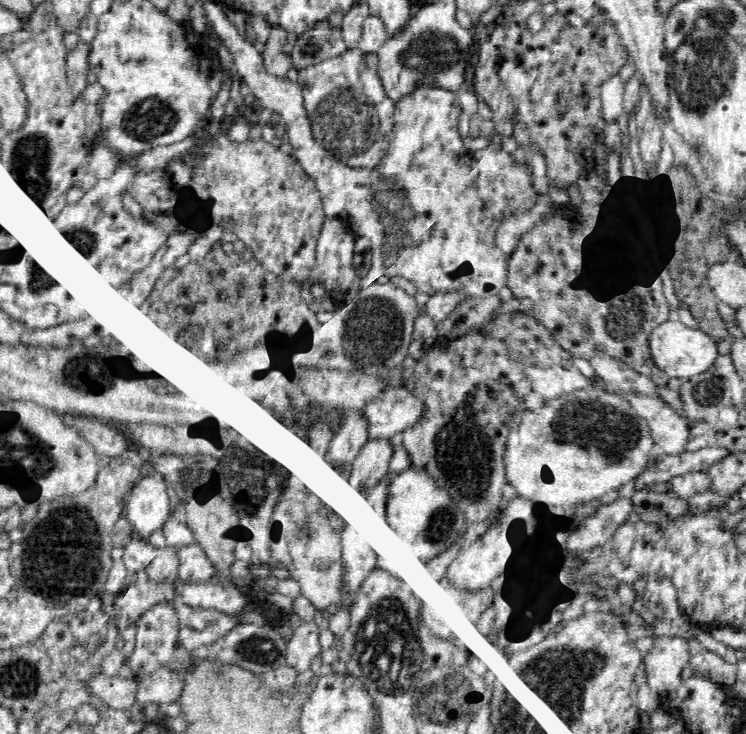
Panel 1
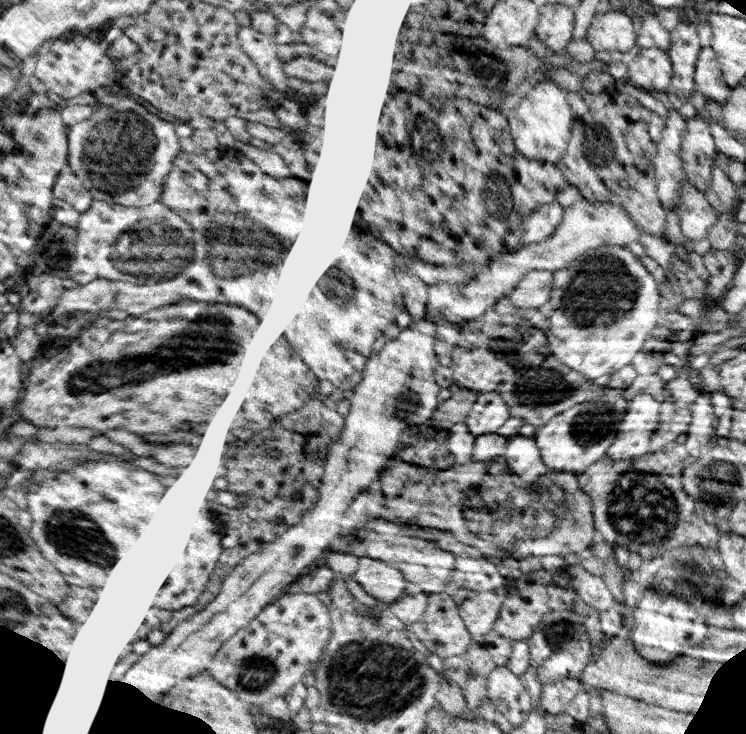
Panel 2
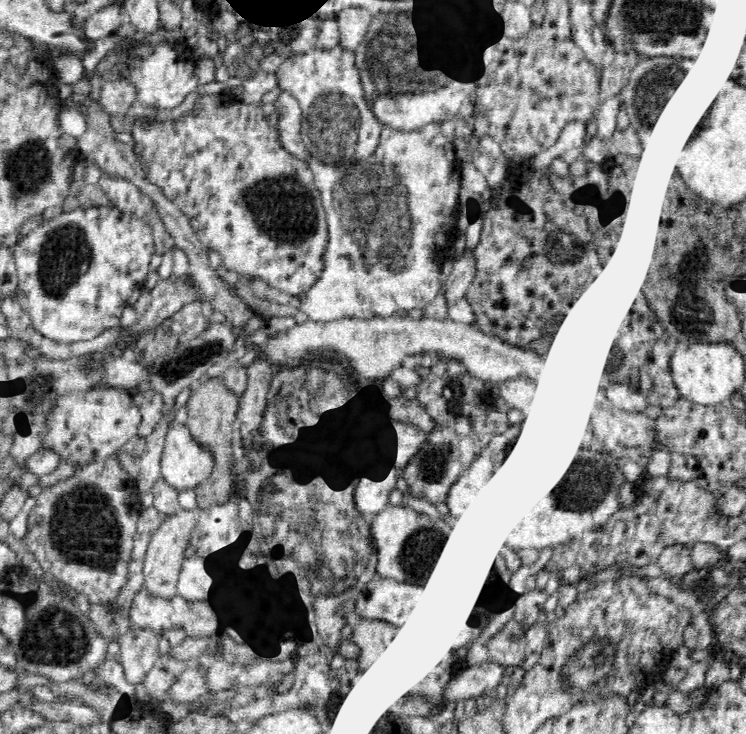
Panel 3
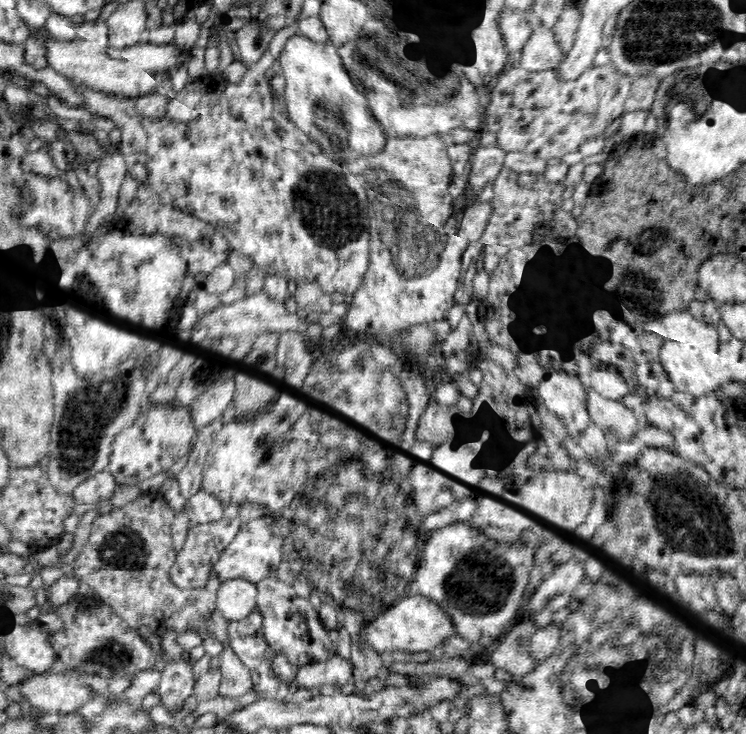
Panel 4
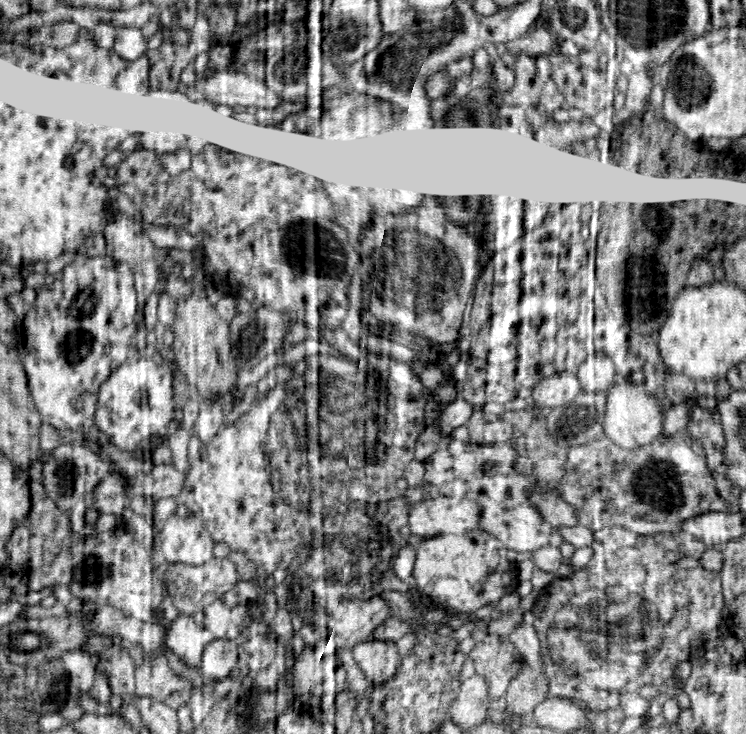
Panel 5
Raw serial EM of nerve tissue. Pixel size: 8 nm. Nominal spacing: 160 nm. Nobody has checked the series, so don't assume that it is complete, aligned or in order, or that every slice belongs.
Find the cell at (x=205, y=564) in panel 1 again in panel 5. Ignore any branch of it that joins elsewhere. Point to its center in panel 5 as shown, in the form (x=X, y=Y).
(x=220, y=658)

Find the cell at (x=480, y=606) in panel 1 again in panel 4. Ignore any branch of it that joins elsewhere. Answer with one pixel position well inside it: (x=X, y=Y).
(x=511, y=655)

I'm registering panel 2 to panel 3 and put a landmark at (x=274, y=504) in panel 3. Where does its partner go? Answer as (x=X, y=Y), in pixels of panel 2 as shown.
(x=475, y=526)

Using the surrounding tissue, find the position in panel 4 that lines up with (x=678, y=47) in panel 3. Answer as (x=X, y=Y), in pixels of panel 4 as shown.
(x=708, y=49)

